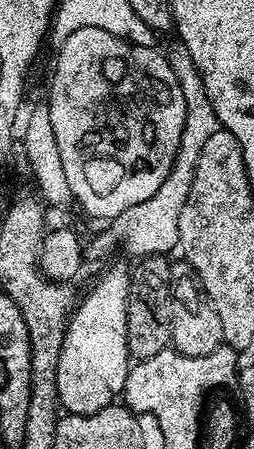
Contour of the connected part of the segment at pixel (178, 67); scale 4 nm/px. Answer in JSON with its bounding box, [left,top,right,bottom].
[84,39,220,262]

